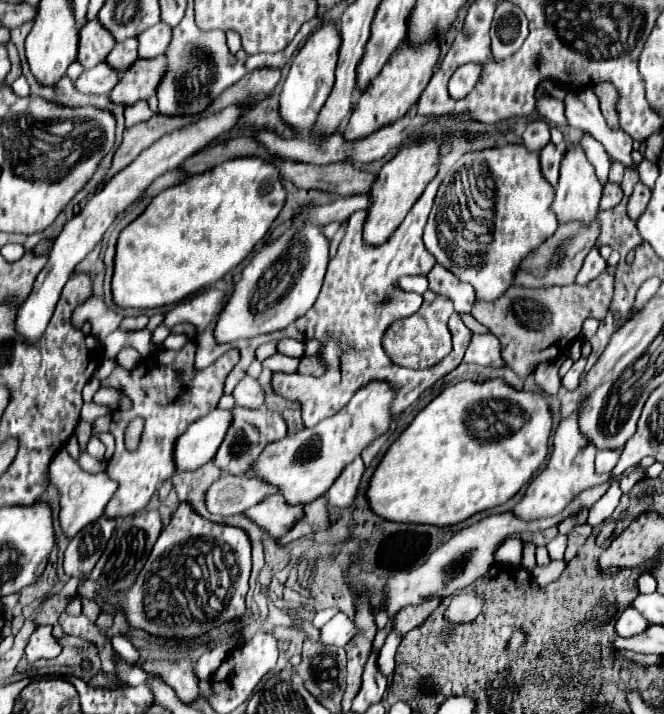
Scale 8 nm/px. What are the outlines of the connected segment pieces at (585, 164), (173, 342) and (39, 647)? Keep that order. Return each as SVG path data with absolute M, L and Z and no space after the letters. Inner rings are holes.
M580 142L570 144L562 164L560 164L560 182L556 186L556 200L554 200L554 212L558 216L560 222L572 222L572 220L580 220L584 224L590 224L592 220L596 220L598 214L598 204L600 204L600 196L602 196L602 184L598 182L592 164L588 162L584 148L580 146Z
M170 334L170 336L162 342L162 346L168 348L168 350L180 350L186 342L188 342L188 338L186 338L184 334Z
M40 626L30 636L30 642L28 642L28 646L25 648L25 655L28 656L28 662L36 662L40 658L56 658L60 652L62 652L62 646L52 636L52 626Z

